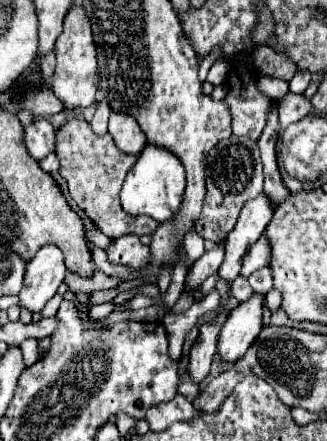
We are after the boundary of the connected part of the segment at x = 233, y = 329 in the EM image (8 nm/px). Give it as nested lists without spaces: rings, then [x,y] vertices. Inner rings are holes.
[[[255,292],[227,316],[217,344],[217,350],[225,362],[239,360],[259,336],[263,328],[263,298],[263,294]]]

